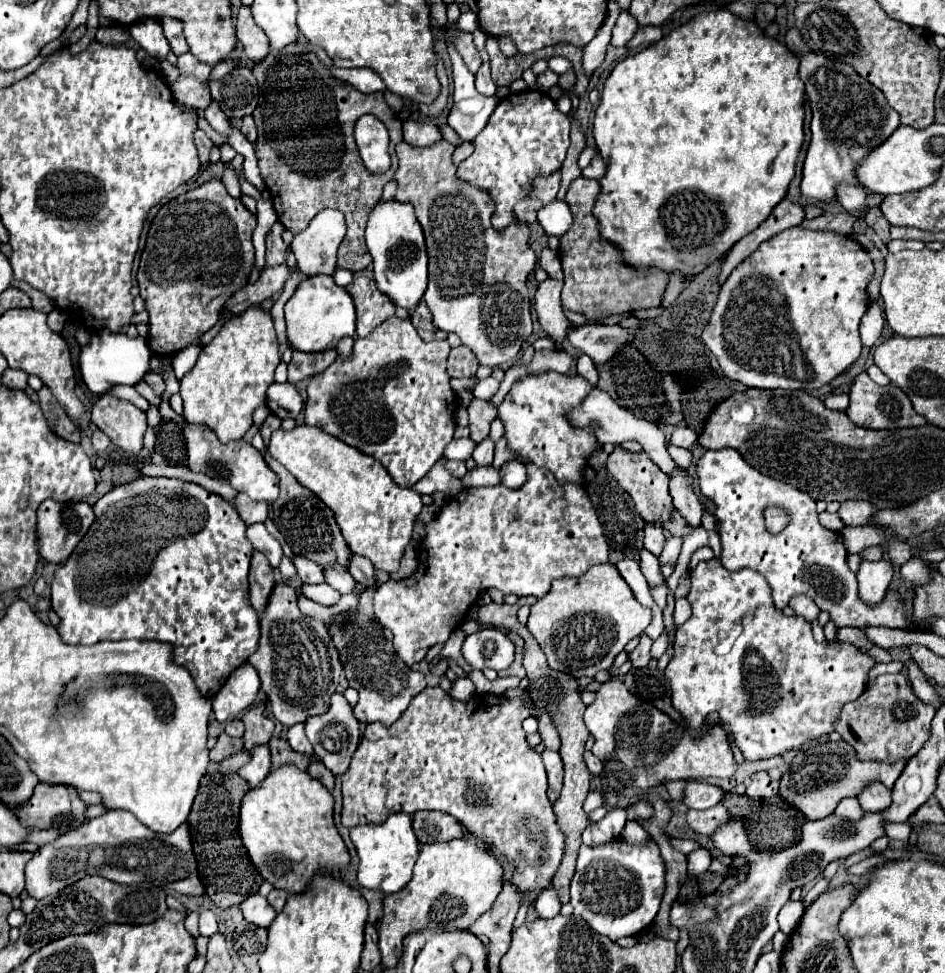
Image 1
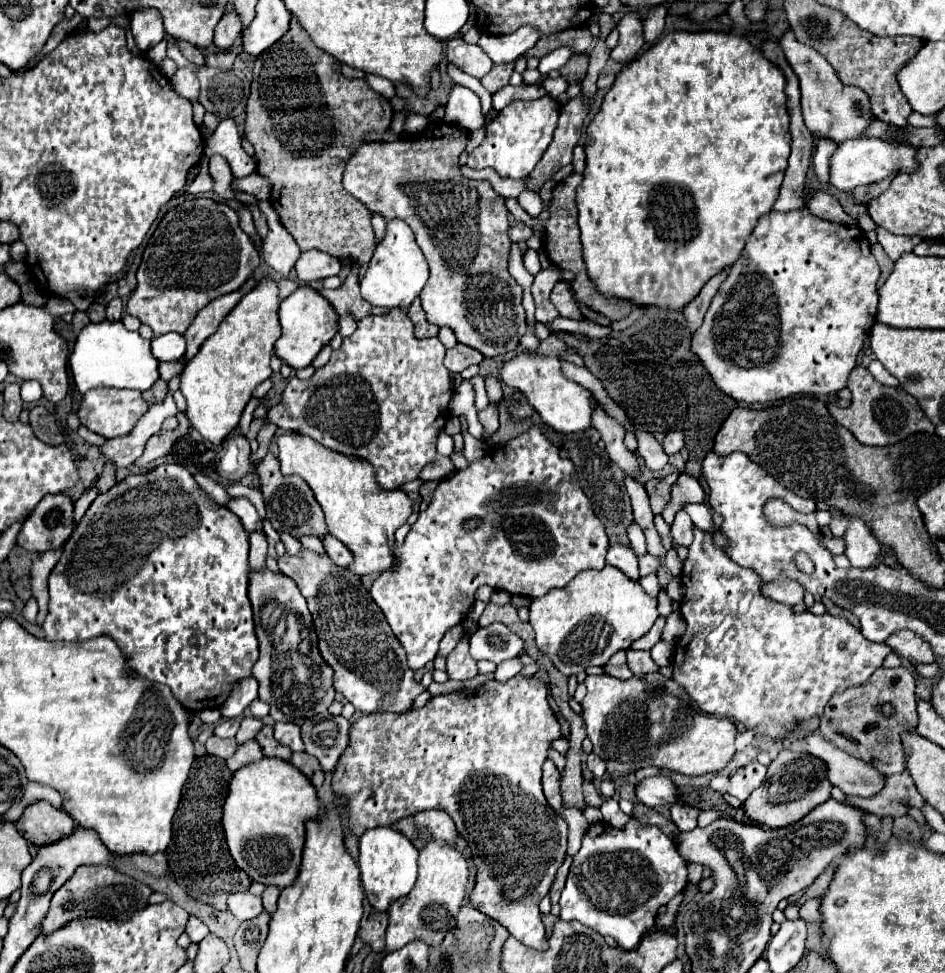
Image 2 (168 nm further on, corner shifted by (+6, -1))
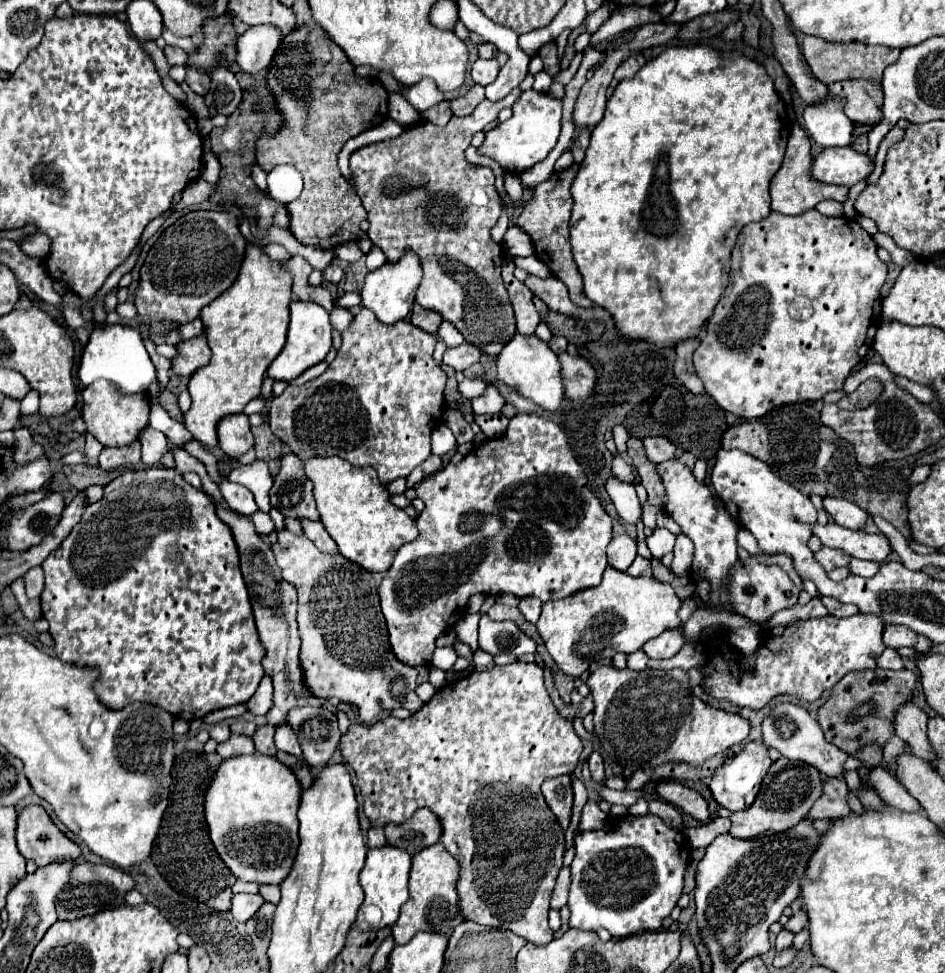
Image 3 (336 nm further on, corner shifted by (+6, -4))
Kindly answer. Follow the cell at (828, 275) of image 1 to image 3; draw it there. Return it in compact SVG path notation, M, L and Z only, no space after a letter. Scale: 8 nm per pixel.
M809 209L801 215L783 215L783 213L771 211L769 217L757 221L757 223L745 225L741 229L737 243L733 247L733 253L731 253L729 287L725 289L719 305L715 307L715 313L711 315L711 319L707 323L705 335L693 353L693 367L695 367L697 377L703 381L707 395L711 395L713 401L721 409L725 409L741 419L759 419L777 405L819 401L829 391L841 391L851 369L871 349L875 331L881 325L881 295L879 295L879 291L881 291L885 279L887 279L887 265L877 257L877 245L875 245L873 237L853 219L825 217L817 209Z

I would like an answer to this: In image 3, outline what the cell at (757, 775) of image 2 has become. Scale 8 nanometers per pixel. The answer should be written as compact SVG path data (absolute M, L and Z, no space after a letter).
M751 741L747 743L735 757L727 759L721 767L715 769L711 781L709 781L709 789L713 793L713 799L729 809L729 811L745 811L747 807L753 805L757 793L759 793L759 787L761 787L761 781L763 777L767 775L767 769L771 767L771 759L769 759L769 753L767 753L767 747L763 743L757 743L757 741Z

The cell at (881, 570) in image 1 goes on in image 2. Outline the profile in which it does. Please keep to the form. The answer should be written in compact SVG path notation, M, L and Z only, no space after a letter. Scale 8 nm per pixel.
M847 516L847 518L851 524L845 532L845 542L847 542L845 556L849 558L851 566L871 568L879 556L881 546L861 518L855 518L855 516Z

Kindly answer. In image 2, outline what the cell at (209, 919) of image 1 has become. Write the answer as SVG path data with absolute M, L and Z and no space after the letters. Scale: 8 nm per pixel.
M191 916L189 918L189 922L187 922L187 928L185 928L185 932L189 934L189 938L191 938L191 942L201 942L207 934L209 934L209 928L199 920L199 918L195 918L195 916Z

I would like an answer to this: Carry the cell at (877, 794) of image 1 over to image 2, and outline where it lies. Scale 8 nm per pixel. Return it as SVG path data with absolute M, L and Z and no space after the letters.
M817 732L807 736L805 740L807 752L813 752L813 756L819 756L827 764L829 780L847 796L871 798L883 790L885 776L879 776L879 772L875 772L875 768L871 768L869 764L863 764L863 760L855 760L847 756L847 752L839 752L839 748L825 742Z

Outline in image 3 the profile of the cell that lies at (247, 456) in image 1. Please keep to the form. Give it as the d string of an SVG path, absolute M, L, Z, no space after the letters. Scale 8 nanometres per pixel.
M245 413L223 417L217 425L217 435L219 435L219 447L225 451L227 457L237 459L239 455L247 453L253 447L249 417Z

